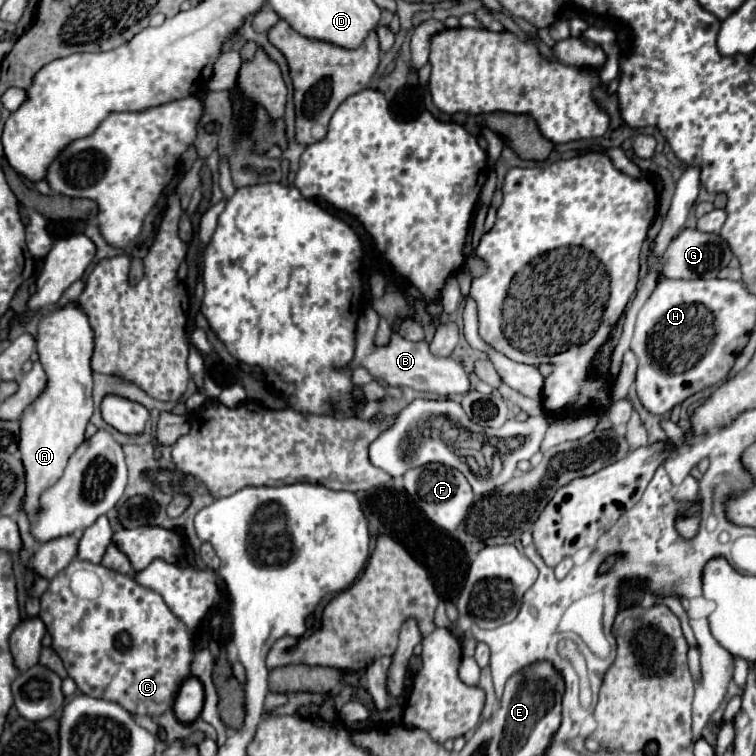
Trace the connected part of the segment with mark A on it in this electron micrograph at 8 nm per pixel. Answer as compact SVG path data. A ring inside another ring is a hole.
M75 303L57 309L47 317L41 317L37 351L49 381L43 395L25 409L19 421L19 453L25 467L25 497L21 509L29 517L35 517L41 511L41 493L63 475L67 459L85 439L85 425L93 415L93 381L89 365L91 349L93 333L87 325L87 315L77 309Z

